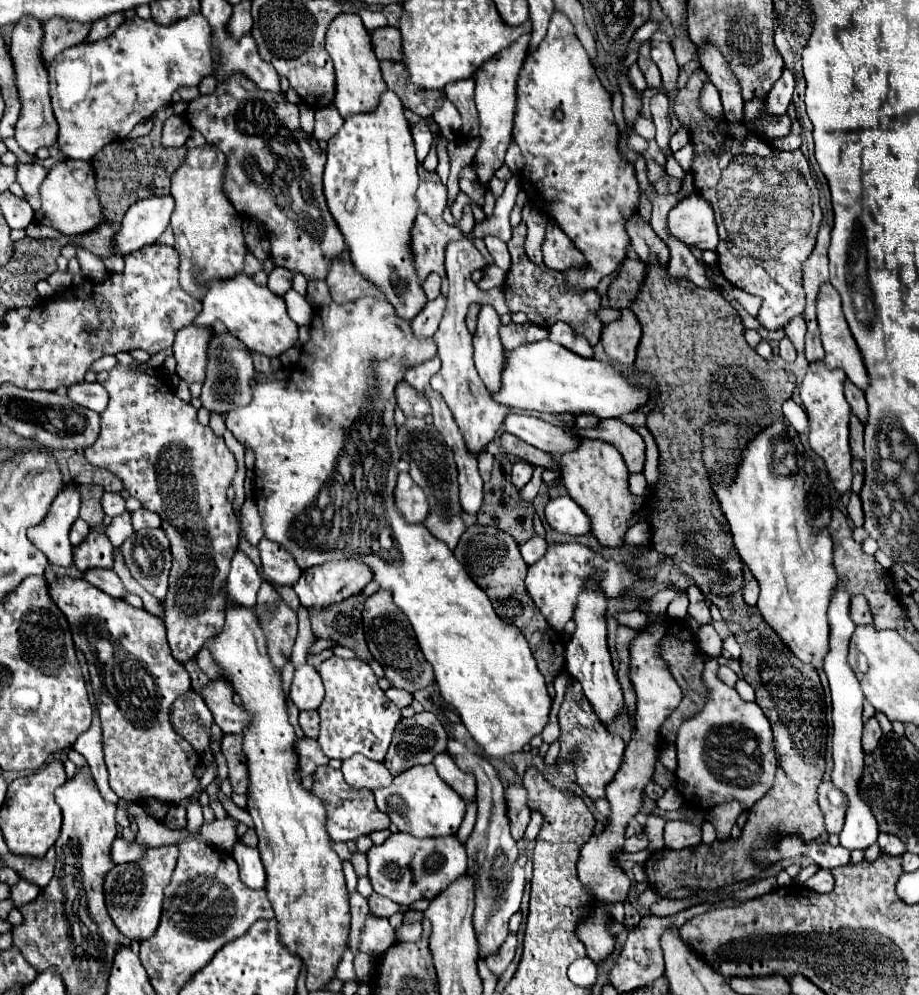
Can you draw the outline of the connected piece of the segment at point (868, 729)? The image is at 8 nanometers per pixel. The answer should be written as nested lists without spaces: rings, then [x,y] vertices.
[[[871,717],[867,723],[865,723],[865,729],[863,729],[863,749],[865,753],[869,753],[871,749],[875,749],[875,745],[879,743],[883,731],[881,731],[881,725],[875,717]]]

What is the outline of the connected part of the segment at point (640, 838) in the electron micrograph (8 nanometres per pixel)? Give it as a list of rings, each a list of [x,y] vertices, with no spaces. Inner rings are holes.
[[[641,833],[641,835],[633,835],[633,837],[627,837],[625,839],[625,845],[623,845],[623,851],[629,851],[629,853],[635,853],[635,851],[641,851],[647,847],[647,837]]]

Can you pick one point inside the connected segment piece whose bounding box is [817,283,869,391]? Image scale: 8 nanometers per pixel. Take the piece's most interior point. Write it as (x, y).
(840, 350)

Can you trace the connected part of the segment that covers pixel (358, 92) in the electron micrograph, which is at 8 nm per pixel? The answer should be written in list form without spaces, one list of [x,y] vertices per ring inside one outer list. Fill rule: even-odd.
[[[353,13],[337,15],[327,29],[325,49],[335,63],[335,75],[337,75],[335,107],[339,109],[339,113],[343,117],[347,117],[351,113],[363,113],[367,109],[373,109],[375,101],[379,101],[379,93],[383,93],[383,89],[387,89],[387,85],[381,77],[379,61],[373,53],[371,37],[369,37],[363,21]]]

